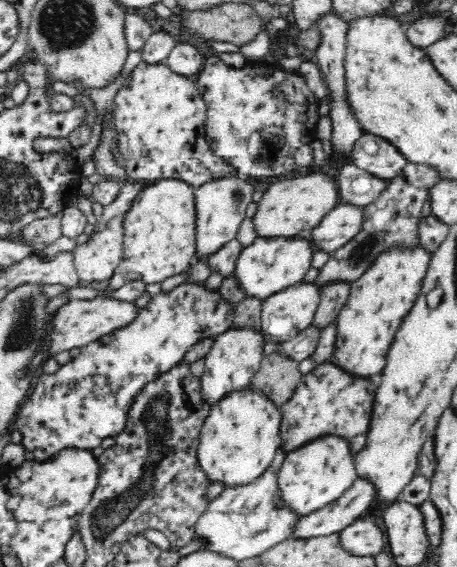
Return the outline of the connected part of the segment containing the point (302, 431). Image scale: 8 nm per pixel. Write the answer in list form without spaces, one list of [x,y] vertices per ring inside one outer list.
[[[331,361],[317,365],[312,371],[304,374],[300,385],[295,389],[294,396],[280,408],[281,415],[283,415],[281,421],[283,449],[290,451],[298,449],[298,447],[304,445],[304,443],[308,443],[308,441],[324,437],[324,435],[339,435],[339,437],[346,437],[351,442],[352,452],[356,455],[365,447],[367,436],[371,429],[371,421],[375,413],[374,391],[378,387],[378,376],[356,376],[356,374],[344,370],[342,366],[334,364]]]

